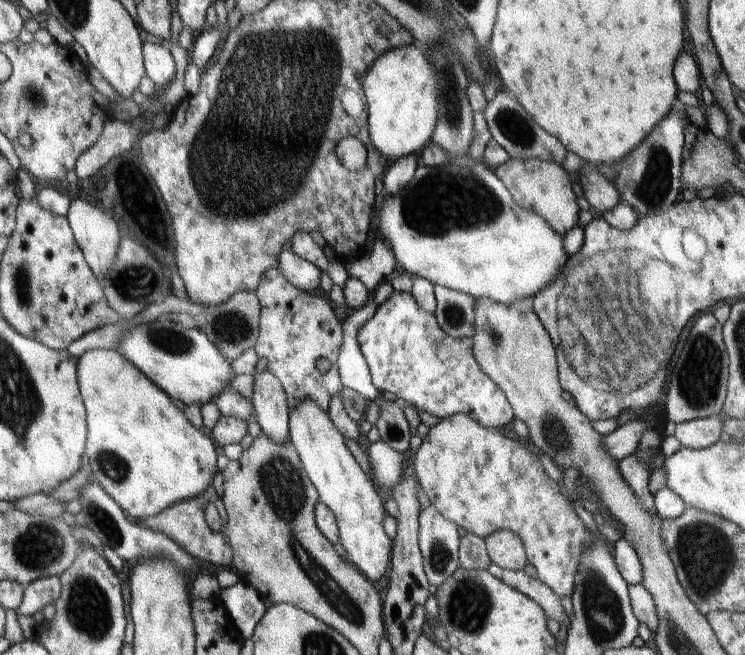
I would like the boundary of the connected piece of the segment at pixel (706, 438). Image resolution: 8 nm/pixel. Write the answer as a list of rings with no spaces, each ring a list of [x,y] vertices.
[[[720,417],[694,419],[675,426],[674,436],[682,447],[704,449],[720,441],[722,420]]]

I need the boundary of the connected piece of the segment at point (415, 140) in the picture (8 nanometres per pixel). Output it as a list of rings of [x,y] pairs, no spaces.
[[[408,44],[408,46],[396,47],[374,60],[366,78],[362,80],[365,92],[365,104],[368,110],[368,132],[374,148],[386,156],[386,159],[393,163],[397,158],[421,152],[431,141],[432,133],[438,122],[438,74],[432,66],[432,60],[426,52],[426,48],[419,44]]]

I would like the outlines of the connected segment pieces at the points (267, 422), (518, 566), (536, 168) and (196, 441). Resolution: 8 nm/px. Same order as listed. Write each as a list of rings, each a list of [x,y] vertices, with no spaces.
[[[264,370],[254,374],[254,388],[251,399],[256,420],[261,432],[274,442],[286,442],[289,438],[289,406],[286,392],[280,384],[280,380]]]
[[[508,530],[493,532],[485,539],[491,562],[504,570],[524,570],[528,556],[520,538]]]
[[[508,159],[506,164],[491,170],[500,178],[510,192],[514,202],[526,210],[544,218],[546,224],[560,236],[564,237],[568,230],[578,226],[580,206],[576,203],[576,195],[572,191],[574,177],[564,168],[552,161],[542,159],[516,160]]]
[[[92,349],[84,352],[76,359],[78,386],[80,387],[84,408],[86,409],[87,434],[84,454],[89,458],[87,467],[92,471],[95,481],[102,487],[102,490],[106,492],[112,500],[115,500],[116,504],[134,521],[156,516],[156,514],[160,514],[160,512],[166,510],[166,508],[172,504],[184,502],[184,500],[190,500],[196,498],[198,495],[202,495],[202,492],[212,484],[214,477],[219,472],[218,466],[216,465],[216,446],[214,446],[214,442],[206,436],[207,434],[201,429],[197,430],[194,428],[186,419],[179,405],[167,394],[164,394],[151,380],[148,380],[136,366],[132,366],[128,360],[124,360],[124,356],[120,356],[120,352],[118,352],[117,349]]]

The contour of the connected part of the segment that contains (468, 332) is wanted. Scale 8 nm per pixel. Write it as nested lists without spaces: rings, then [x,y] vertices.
[[[435,285],[434,294],[437,300],[435,317],[439,327],[455,339],[473,338],[476,334],[475,298],[442,285]]]

